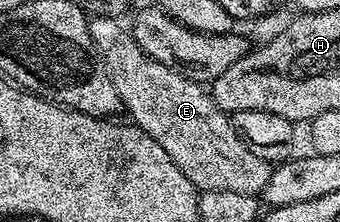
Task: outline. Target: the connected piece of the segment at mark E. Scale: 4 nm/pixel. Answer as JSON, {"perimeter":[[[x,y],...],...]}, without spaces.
{"perimeter":[[[90,17],[89,31],[91,32],[91,40],[93,48],[101,63],[105,66],[107,76],[111,80],[111,84],[115,84],[115,92],[119,92],[119,100],[123,107],[124,113],[129,113],[132,125],[137,126],[143,132],[147,132],[147,136],[151,136],[151,140],[155,140],[159,144],[159,148],[163,148],[163,152],[167,152],[167,156],[171,156],[171,160],[179,168],[179,172],[183,172],[183,176],[187,176],[187,180],[191,180],[191,184],[196,186],[198,191],[214,190],[215,192],[243,192],[244,194],[260,195],[264,187],[271,180],[274,167],[267,160],[263,160],[263,156],[255,156],[255,152],[251,152],[251,148],[247,148],[247,144],[243,144],[243,140],[239,140],[239,136],[235,132],[230,115],[220,110],[215,104],[212,93],[202,83],[192,82],[187,76],[183,76],[179,72],[175,72],[171,68],[167,68],[167,64],[159,64],[159,60],[151,60],[151,56],[147,56],[143,52],[143,48],[139,48],[139,44],[135,44],[132,33],[128,29],[120,30],[117,27],[118,19],[116,17]]]}

